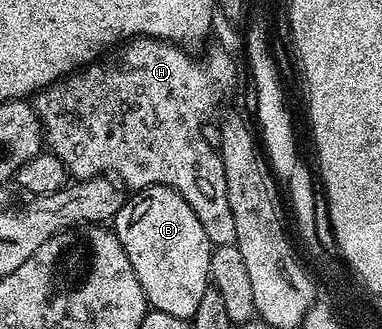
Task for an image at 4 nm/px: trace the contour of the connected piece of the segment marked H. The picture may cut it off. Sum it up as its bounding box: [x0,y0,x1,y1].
[32,38,236,247]

